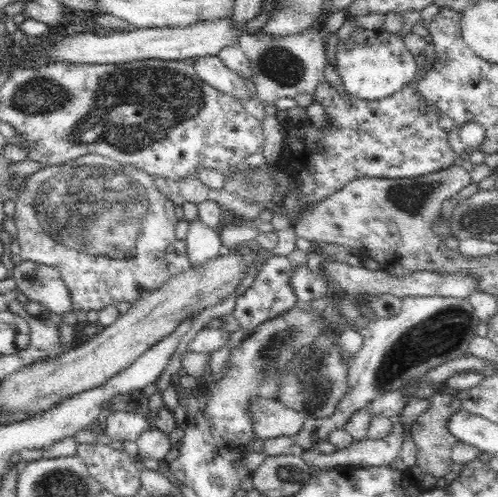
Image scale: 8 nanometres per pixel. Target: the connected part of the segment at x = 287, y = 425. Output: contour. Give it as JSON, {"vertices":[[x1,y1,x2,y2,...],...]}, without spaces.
{"vertices":[[253,399,251,407,256,436,268,440,280,436,294,437,307,422,307,413,298,412,280,401]]}

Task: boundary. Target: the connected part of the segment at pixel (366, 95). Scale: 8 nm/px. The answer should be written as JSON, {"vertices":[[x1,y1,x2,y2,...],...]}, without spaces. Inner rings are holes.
{"vertices":[[373,30,354,31,349,39,339,40,335,48,332,64,344,90,360,100,380,100,416,81,418,64,413,54,405,47,402,34,374,32]]}

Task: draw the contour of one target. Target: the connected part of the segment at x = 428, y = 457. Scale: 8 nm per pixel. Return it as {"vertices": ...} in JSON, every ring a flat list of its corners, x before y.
{"vertices":[[439,393,433,394,433,400,430,407,424,412,414,424,411,425,412,437,414,443,418,447,416,454,417,466,429,475,434,475,436,479,444,477,452,471,453,461,451,459,452,447,458,443,458,439,454,438,445,427,446,420,460,412,462,406,460,405,460,398,451,398]]}

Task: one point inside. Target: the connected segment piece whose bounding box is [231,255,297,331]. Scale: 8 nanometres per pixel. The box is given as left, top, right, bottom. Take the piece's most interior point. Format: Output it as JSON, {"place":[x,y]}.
{"place":[271,293]}

